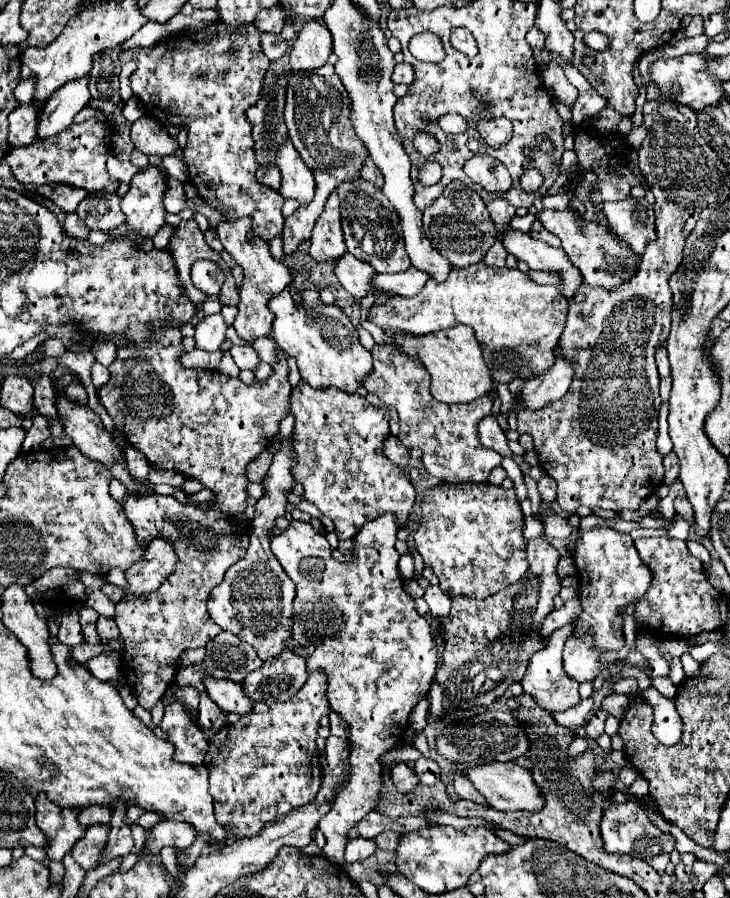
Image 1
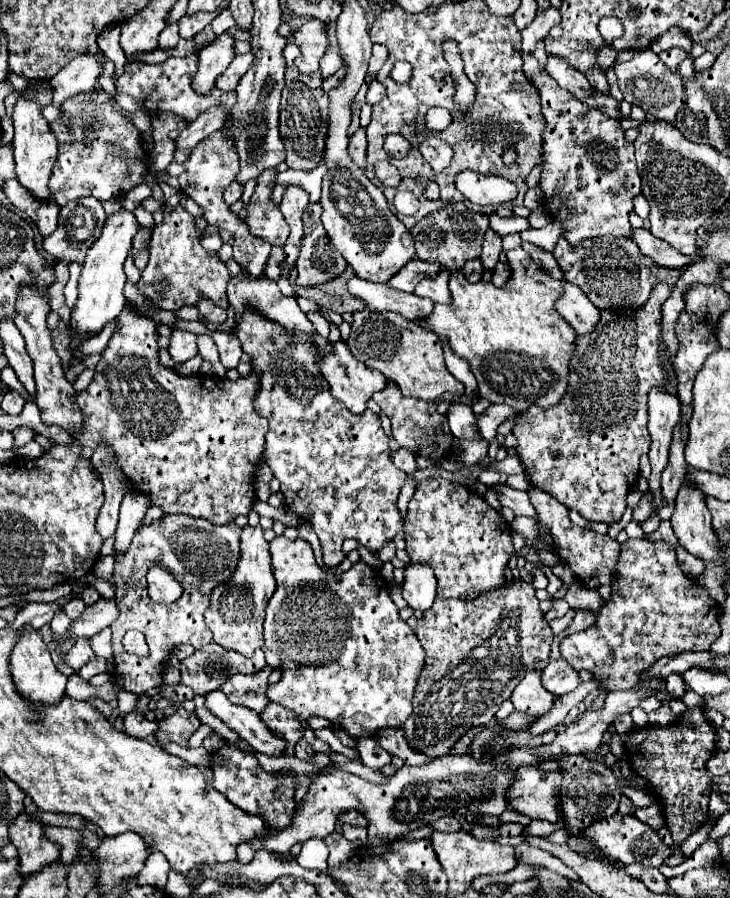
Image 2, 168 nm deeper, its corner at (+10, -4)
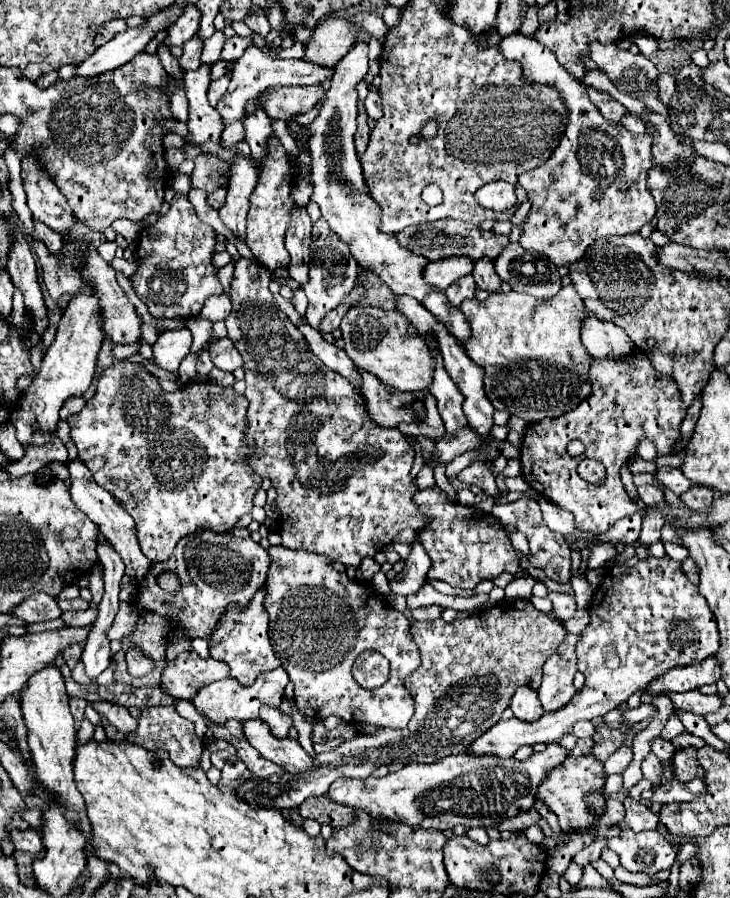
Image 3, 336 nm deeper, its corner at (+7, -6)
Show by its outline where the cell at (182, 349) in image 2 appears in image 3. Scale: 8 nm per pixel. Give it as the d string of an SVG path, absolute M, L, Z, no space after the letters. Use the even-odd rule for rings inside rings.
M187 328L181 330L167 330L163 332L157 342L153 344L153 360L159 368L175 372L181 360L189 354L191 348L191 332Z

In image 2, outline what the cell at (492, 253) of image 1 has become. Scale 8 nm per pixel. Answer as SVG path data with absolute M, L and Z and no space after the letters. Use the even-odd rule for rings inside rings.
M474 258L474 260L470 260L468 264L464 264L462 272L468 276L468 280L472 280L472 282L478 282L478 280L482 278L482 274L484 274L482 260L480 260L480 258Z

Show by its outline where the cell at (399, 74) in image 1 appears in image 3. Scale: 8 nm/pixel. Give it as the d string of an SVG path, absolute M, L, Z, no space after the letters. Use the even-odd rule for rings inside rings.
M371 90L369 96L365 98L365 110L367 110L369 118L373 118L373 120L381 118L381 98L379 98L377 90Z

